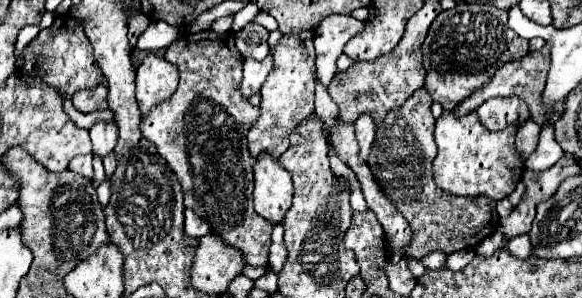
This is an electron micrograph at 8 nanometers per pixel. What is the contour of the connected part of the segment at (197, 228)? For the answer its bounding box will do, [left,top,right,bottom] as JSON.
[184,209,212,237]

